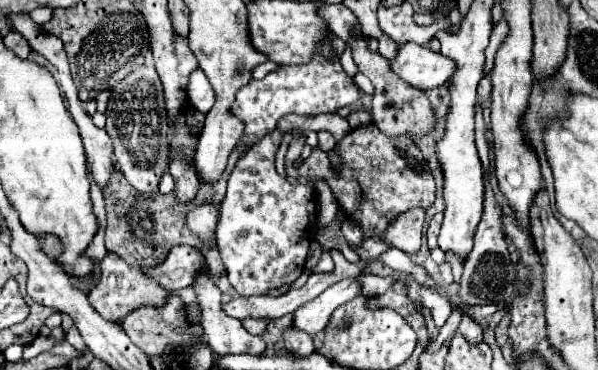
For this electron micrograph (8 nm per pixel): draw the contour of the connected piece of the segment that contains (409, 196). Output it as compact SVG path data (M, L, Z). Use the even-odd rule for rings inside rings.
M375 123L353 129L337 143L341 153L339 177L329 167L329 153L313 149L311 157L299 167L301 177L323 177L333 189L333 195L349 219L363 227L365 237L379 235L385 227L411 207L431 207L435 201L435 181L423 153L407 137L387 137L377 131Z

